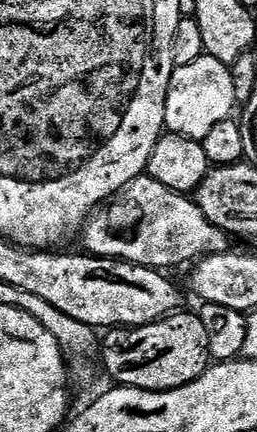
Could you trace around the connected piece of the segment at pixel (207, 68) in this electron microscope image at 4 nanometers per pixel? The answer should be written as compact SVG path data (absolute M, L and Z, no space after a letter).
M204 55L187 66L174 68L165 100L165 128L168 132L200 142L211 132L211 127L216 127L234 116L236 105L230 66L219 63L219 59Z

